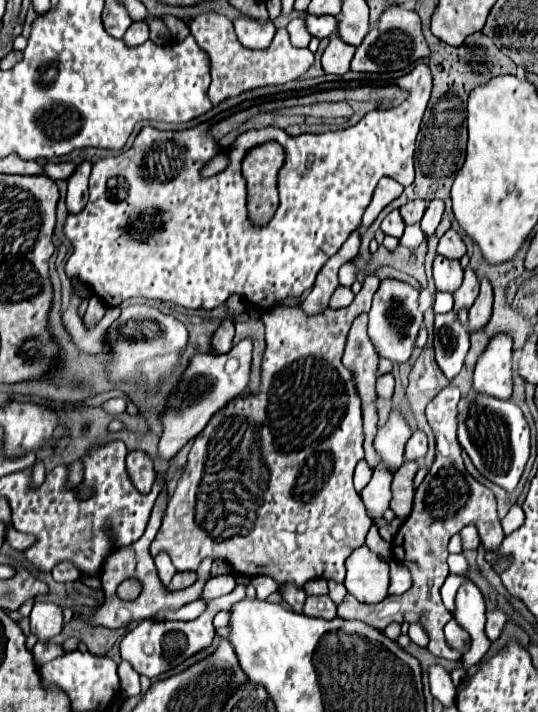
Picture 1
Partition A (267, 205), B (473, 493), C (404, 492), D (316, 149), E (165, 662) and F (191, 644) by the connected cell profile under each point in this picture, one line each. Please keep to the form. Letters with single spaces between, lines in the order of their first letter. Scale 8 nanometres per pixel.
A
B
C
D
E F

